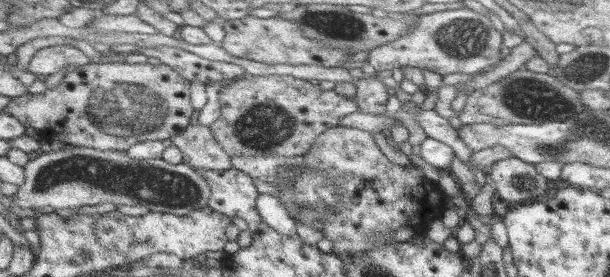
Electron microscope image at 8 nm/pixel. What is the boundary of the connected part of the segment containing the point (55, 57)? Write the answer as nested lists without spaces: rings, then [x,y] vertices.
[[[58,45],[40,50],[31,61],[28,70],[36,77],[54,75],[70,64],[86,65],[90,61],[90,53],[82,53],[72,45]]]

